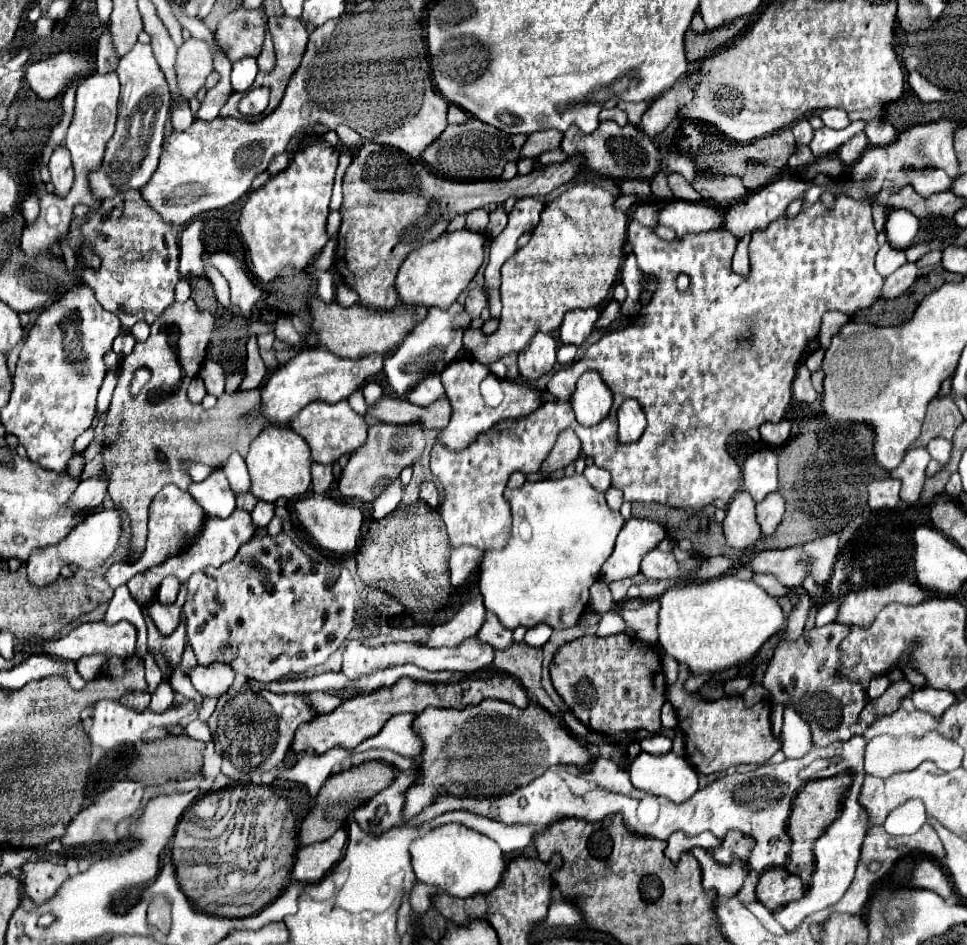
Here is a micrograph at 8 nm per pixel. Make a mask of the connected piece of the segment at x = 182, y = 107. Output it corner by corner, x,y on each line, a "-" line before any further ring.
174,102
174,110
170,114
172,130
186,130
192,122
194,122
194,116
190,112
188,102

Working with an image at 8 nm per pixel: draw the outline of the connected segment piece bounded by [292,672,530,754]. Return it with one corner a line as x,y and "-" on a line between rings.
502,672
486,674
486,678
466,678
466,680
460,680
460,682
454,682
454,684
452,682
426,684
426,682
416,682
416,680
410,680
410,678
402,678
390,688
380,688
380,690
374,690
372,694
362,694
362,696
350,698
342,706
338,706
334,712
320,714
312,722
300,726
298,732
296,732
292,750
294,752
312,750
316,754
324,754
324,752
332,750
334,746
344,746
346,750
352,750
362,740
366,740
370,736
376,736
382,730
382,726
394,714
400,714
400,712
420,714
428,706
464,710
468,704
480,704
486,698
496,698
496,700
502,700
502,702
510,702
518,708
526,708
530,704
530,698
528,698
522,682
518,678
514,678
510,674
502,674

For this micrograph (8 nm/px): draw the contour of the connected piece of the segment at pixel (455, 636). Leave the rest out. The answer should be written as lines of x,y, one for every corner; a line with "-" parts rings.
478,596
476,600
468,602
462,606
462,610
448,620
446,624
434,626
432,632
420,640
418,644
430,646
430,648
440,648
440,646
458,646
462,640
472,638
478,634
480,626
484,624
484,604
482,604
482,596

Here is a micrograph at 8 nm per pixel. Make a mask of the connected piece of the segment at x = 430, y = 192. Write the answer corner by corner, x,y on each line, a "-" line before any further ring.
366,142
360,146
354,154
354,160
344,176
344,202
340,208
342,214
342,230
338,232
338,248
334,258
336,272
344,278
344,282
354,288
360,294
360,304
370,308
392,308
398,304
396,296
396,272
404,258
420,248
426,242
436,240
450,220
458,214
468,214
472,210
484,208
488,204
502,204
506,198
524,198
524,196
544,196
550,194
554,188
570,182
574,174
578,174
582,168
580,156
572,156
572,160
560,162
560,164
548,164
540,170
534,170
526,176
514,176
512,180
476,180
476,182
458,182
448,180
442,176
434,176
426,170
422,160
416,160
408,156
406,152
400,152
398,148

